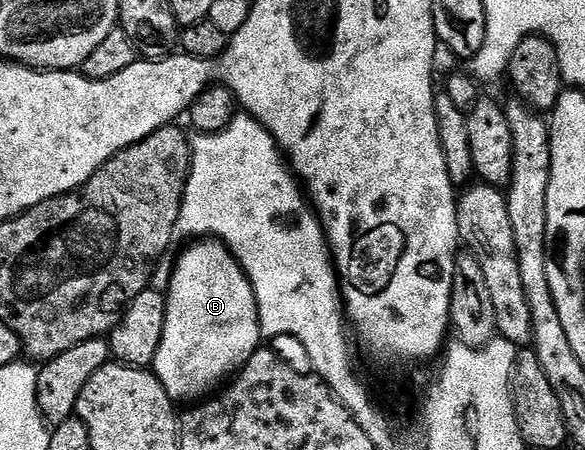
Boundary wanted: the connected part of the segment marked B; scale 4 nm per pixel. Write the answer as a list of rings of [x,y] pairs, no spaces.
[[[197,239],[190,245],[193,246],[178,259],[177,266],[171,269],[169,273],[169,287],[164,294],[165,326],[163,327],[163,339],[159,343],[159,351],[155,355],[151,366],[152,372],[156,373],[159,379],[159,383],[163,383],[167,395],[175,403],[182,403],[181,401],[189,401],[185,403],[197,403],[202,399],[208,398],[214,391],[220,390],[230,378],[240,373],[243,366],[251,359],[251,355],[255,355],[255,351],[262,348],[263,345],[261,320],[259,319],[259,311],[257,310],[255,291],[251,287],[251,283],[247,279],[247,275],[243,271],[240,261],[234,259],[233,252],[225,246],[223,241],[216,239]]]

